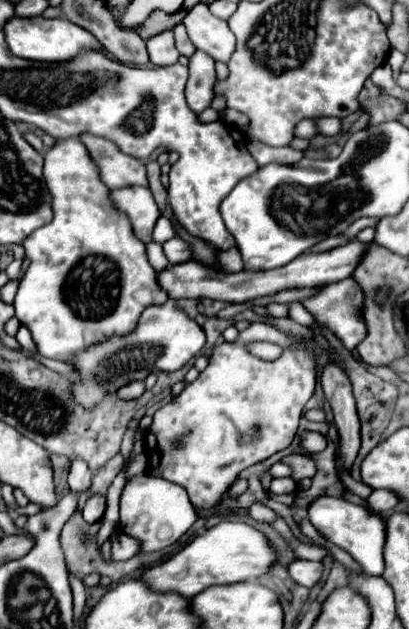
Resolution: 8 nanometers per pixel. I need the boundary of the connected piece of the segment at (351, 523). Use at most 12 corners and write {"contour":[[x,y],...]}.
{"contour":[[320,497],[310,523],[368,575],[384,571],[384,519]]}

